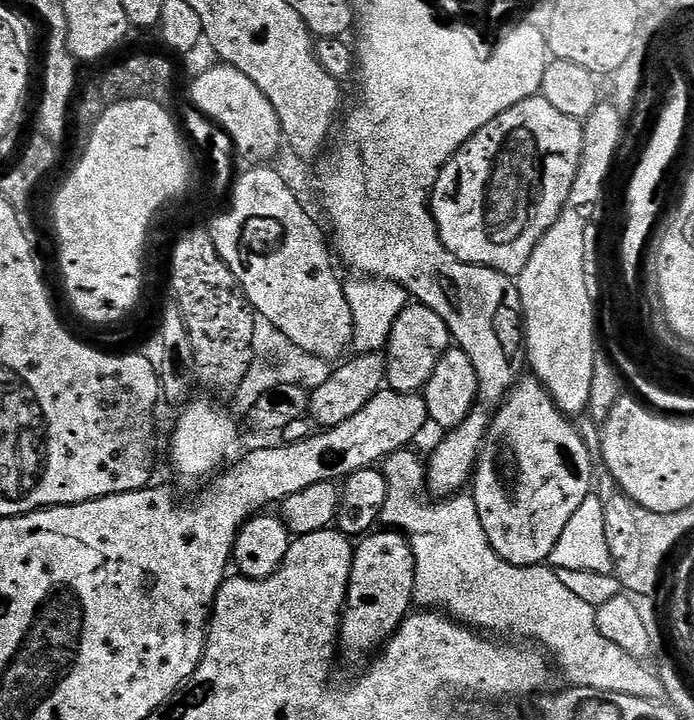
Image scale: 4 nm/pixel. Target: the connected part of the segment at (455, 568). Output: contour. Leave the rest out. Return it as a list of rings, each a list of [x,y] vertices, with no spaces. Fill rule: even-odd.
[[[412,450],[387,456],[382,462],[382,471],[388,479],[388,501],[382,510],[379,523],[385,529],[403,532],[410,542],[414,554],[412,598],[417,609],[443,610],[453,620],[473,630],[491,634],[496,638],[511,638],[516,642],[531,642],[539,646],[551,657],[554,664],[556,659],[556,664],[564,671],[569,685],[593,688],[599,692],[630,694],[634,698],[647,700],[660,700],[664,696],[664,683],[659,675],[655,671],[651,672],[645,661],[636,660],[602,636],[596,621],[597,608],[579,599],[573,591],[569,591],[558,578],[557,569],[544,564],[519,568],[506,562],[496,553],[494,546],[490,546],[490,538],[486,538],[486,530],[482,530],[478,506],[471,495],[457,494],[437,499],[435,502],[431,499],[423,500],[420,495],[425,495],[426,492],[426,464],[423,459],[419,460]]]

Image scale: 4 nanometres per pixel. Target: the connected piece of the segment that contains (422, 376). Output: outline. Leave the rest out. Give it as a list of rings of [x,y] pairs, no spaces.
[[[419,302],[409,303],[398,314],[386,347],[386,384],[393,392],[419,393],[428,385],[428,379],[434,374],[434,368],[454,341],[446,322],[438,318],[434,310]]]

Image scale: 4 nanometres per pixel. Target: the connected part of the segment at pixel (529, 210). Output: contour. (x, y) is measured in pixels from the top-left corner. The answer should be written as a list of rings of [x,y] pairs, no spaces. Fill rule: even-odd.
[[[539,94],[510,106],[510,110],[486,122],[486,126],[475,132],[448,160],[430,193],[432,217],[446,250],[464,264],[492,268],[503,276],[519,277],[526,262],[530,262],[530,254],[534,254],[538,242],[546,230],[554,226],[570,198],[583,145],[583,123],[570,118],[570,114],[562,114],[562,110]]]

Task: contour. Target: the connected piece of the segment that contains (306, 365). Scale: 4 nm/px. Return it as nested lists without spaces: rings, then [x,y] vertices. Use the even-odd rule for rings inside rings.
[[[255,311],[254,332],[252,332],[253,360],[250,362],[248,372],[245,373],[242,384],[234,393],[234,406],[246,416],[258,402],[265,386],[300,386],[309,390],[322,386],[323,382],[329,380],[332,368],[331,365],[316,355],[310,354],[300,346],[294,345],[286,334],[280,330],[261,312]]]

